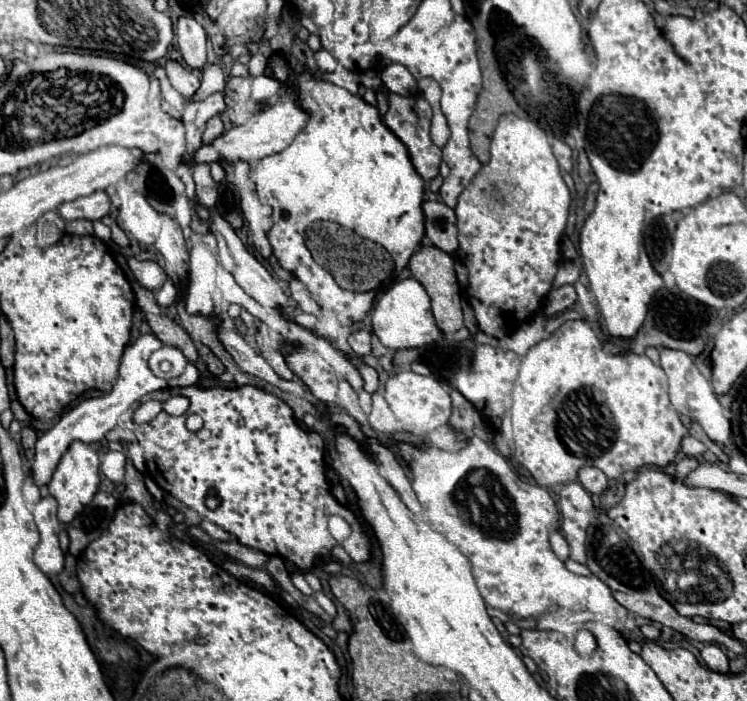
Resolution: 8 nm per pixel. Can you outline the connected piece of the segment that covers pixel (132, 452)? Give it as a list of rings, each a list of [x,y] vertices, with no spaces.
[[[132,442],[132,444],[130,444],[130,448],[128,448],[128,456],[132,458],[134,466],[136,466],[140,472],[146,470],[146,464],[144,464],[144,450],[142,450],[142,446],[140,446],[138,442]]]

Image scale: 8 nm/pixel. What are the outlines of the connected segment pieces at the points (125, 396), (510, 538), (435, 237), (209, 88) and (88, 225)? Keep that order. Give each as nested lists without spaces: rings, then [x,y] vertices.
[[[144,334],[140,336],[132,346],[128,346],[122,354],[122,364],[120,364],[120,374],[118,380],[114,384],[114,388],[108,394],[102,394],[98,398],[88,398],[78,402],[74,408],[70,408],[68,412],[62,414],[62,418],[48,430],[42,434],[42,438],[38,438],[36,442],[36,458],[32,464],[34,470],[34,480],[36,484],[48,484],[54,468],[58,466],[62,454],[66,452],[66,448],[70,446],[70,442],[80,440],[86,444],[92,442],[102,442],[106,432],[118,426],[120,416],[134,404],[138,402],[142,396],[154,392],[154,390],[166,390],[168,384],[166,380],[158,378],[152,374],[152,370],[148,368],[148,358],[154,350],[158,350],[162,346],[162,342],[154,336],[154,334]]]
[[[470,436],[466,446],[458,452],[446,452],[434,446],[418,448],[408,442],[398,442],[388,438],[388,446],[394,454],[408,464],[412,474],[412,488],[422,504],[424,518],[444,534],[452,544],[456,544],[472,562],[472,572],[478,584],[478,590],[488,606],[506,612],[508,616],[542,616],[550,606],[562,606],[570,610],[590,610],[600,616],[626,618],[626,610],[614,600],[610,588],[596,576],[578,576],[572,574],[564,562],[560,562],[550,550],[548,536],[552,530],[558,530],[560,512],[550,496],[550,492],[538,484],[526,484],[510,468],[508,460],[490,444],[478,436]]]
[[[424,202],[422,210],[426,238],[442,252],[454,256],[458,250],[454,210],[448,208],[444,202]]]
[[[208,64],[208,68],[204,70],[204,74],[202,74],[202,78],[200,78],[200,88],[198,88],[198,92],[196,92],[190,100],[202,102],[202,100],[206,100],[210,94],[222,92],[224,86],[226,86],[226,78],[224,78],[220,66]]]
[[[72,220],[66,224],[66,232],[76,234],[76,236],[92,234],[92,222],[90,220]]]

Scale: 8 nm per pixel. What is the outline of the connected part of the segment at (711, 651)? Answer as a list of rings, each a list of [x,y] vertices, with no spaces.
[[[706,644],[706,646],[700,650],[700,656],[702,656],[704,664],[706,664],[710,670],[720,672],[720,674],[729,673],[729,658],[718,644]]]

